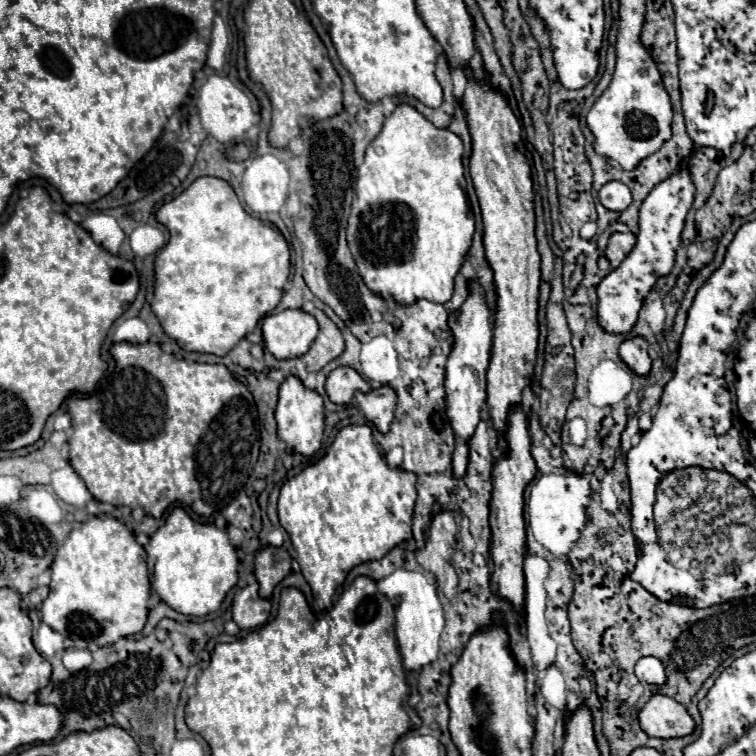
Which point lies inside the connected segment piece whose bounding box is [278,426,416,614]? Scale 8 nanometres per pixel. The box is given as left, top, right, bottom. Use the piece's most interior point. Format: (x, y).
(350, 507)

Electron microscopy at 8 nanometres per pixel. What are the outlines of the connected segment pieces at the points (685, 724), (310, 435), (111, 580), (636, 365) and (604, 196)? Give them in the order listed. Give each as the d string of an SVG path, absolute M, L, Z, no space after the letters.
M654 694L638 712L640 728L654 738L678 738L692 734L694 720L682 704L664 694Z
M290 376L282 382L274 418L278 424L278 438L286 444L286 450L290 454L312 456L320 450L324 436L324 402L314 390L308 390L298 378Z
M102 514L76 526L58 548L52 564L50 594L40 612L42 622L62 636L104 646L144 628L148 598L150 580L144 548L120 520Z
M630 338L620 344L620 358L622 362L636 372L638 376L648 376L650 374L650 356L648 356L648 342L644 338Z
M616 180L614 182L606 182L600 188L598 198L600 198L600 202L602 202L604 208L616 210L616 212L626 210L630 206L630 202L632 202L632 194L630 194L628 186L622 184L622 182L616 182Z

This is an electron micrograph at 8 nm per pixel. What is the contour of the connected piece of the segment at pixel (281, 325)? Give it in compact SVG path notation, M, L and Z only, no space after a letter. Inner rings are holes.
M284 310L262 320L264 344L278 360L298 358L308 352L318 336L318 322L302 310Z

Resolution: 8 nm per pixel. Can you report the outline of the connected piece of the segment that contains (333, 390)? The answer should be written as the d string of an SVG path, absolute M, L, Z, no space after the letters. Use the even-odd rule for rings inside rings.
M348 366L332 370L328 374L328 378L326 378L324 388L326 388L328 398L334 404L348 404L352 400L352 396L354 396L356 390L370 392L368 382L354 368L348 368Z

